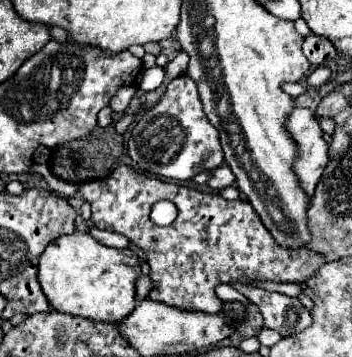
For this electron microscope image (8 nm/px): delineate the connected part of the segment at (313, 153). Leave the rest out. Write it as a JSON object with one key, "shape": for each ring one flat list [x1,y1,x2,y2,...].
{"shape":[[295,108,291,118,287,118,287,132,291,134,297,156,295,156,295,174,303,192,313,194,315,184,319,182,323,168,327,166,327,142,321,138,321,126,315,114,307,108]]}

